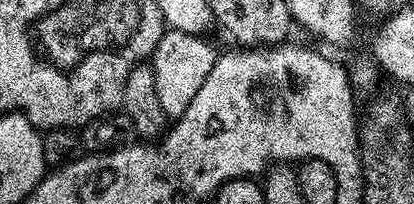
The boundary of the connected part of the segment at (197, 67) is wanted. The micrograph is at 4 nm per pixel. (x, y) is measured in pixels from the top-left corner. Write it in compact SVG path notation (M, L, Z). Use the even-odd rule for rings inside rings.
M167 29L163 33L160 44L156 44L152 55L152 65L156 76L156 100L160 100L160 108L164 108L167 119L177 120L181 114L188 112L188 104L200 92L204 80L208 80L208 72L216 64L219 51L201 34Z

